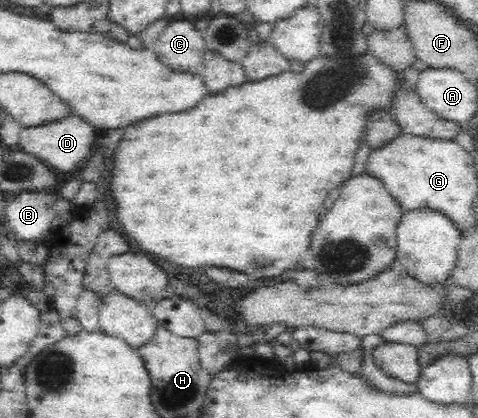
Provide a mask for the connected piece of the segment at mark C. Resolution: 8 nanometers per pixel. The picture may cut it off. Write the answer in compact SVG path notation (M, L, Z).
M186 18L167 22L152 49L160 61L189 73L200 73L206 48L203 31Z

